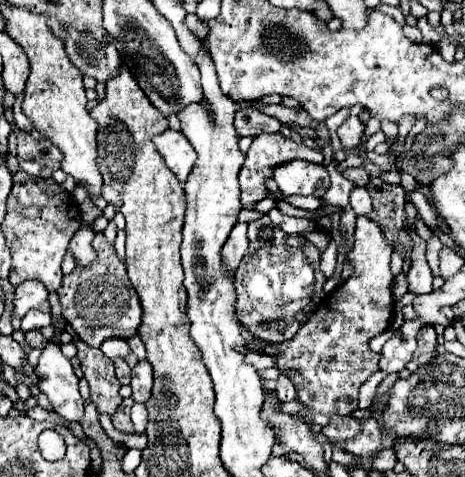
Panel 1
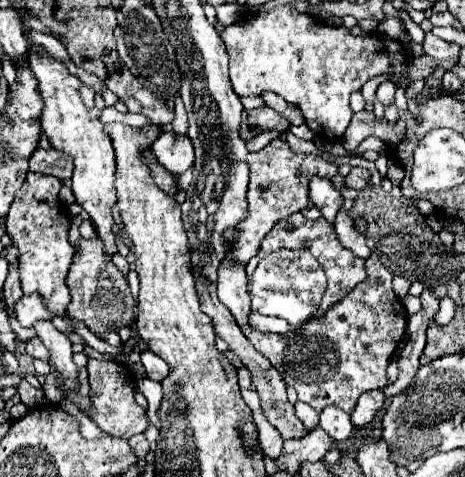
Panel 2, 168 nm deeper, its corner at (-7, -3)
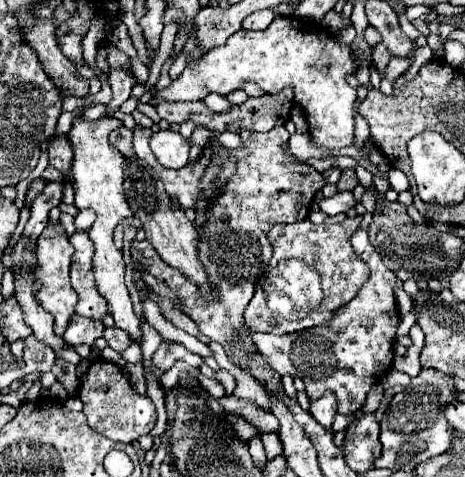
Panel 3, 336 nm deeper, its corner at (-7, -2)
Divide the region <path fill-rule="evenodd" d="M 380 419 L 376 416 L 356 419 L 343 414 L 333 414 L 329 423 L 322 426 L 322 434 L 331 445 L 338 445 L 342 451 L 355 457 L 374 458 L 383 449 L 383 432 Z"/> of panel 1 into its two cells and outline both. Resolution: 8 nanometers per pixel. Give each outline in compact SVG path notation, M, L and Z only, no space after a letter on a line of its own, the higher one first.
M333 414L329 418L329 423L322 426L321 430L329 442L346 442L356 437L357 433L360 433L361 425L360 420L355 417Z
M376 416L360 419L361 431L356 437L346 442L332 442L331 445L338 445L342 451L352 453L355 457L374 458L383 449L383 432L380 419Z

